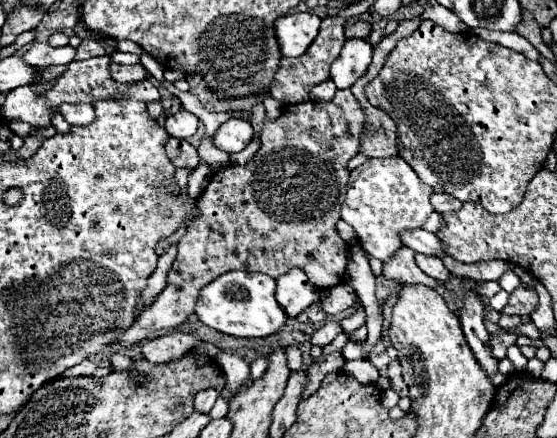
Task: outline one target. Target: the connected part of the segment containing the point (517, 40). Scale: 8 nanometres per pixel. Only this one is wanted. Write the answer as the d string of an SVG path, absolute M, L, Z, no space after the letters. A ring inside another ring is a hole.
M475 29L475 35L479 35L479 37L485 39L485 41L493 41L493 43L499 43L499 45L503 45L503 47L515 49L515 51L523 53L525 57L533 59L533 61L539 61L537 49L535 49L527 39L523 39L523 37L517 35L517 33L501 33L501 31L489 31L489 29Z

